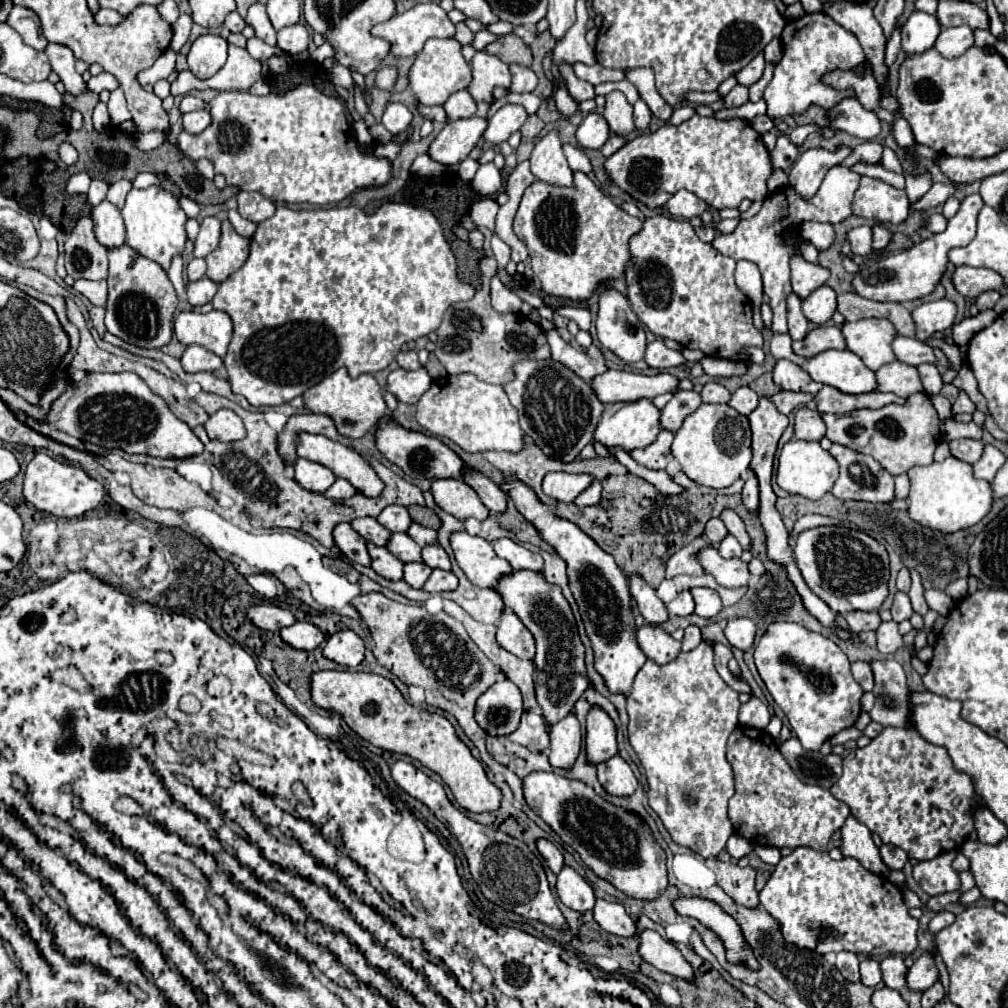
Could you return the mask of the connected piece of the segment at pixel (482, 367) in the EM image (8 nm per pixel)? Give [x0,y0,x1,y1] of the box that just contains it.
[435,257,539,383]

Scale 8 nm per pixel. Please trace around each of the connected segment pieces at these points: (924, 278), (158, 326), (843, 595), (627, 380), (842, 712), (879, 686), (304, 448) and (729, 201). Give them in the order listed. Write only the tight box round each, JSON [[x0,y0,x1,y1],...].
[[851,193,985,301],[105,245,177,349],[795,525,889,613],[593,371,677,403],[755,623,863,751],[869,661,909,727],[297,433,383,497],[605,115,771,209]]

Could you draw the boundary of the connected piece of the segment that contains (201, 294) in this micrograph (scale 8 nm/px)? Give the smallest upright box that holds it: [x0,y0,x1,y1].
[187,277,219,307]

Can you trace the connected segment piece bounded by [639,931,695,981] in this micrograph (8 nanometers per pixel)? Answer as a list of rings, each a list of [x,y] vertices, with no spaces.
[[[643,931],[639,941],[639,955],[669,975],[681,977],[685,981],[695,979],[693,965],[681,955],[681,951],[667,939],[663,939],[657,931]]]

